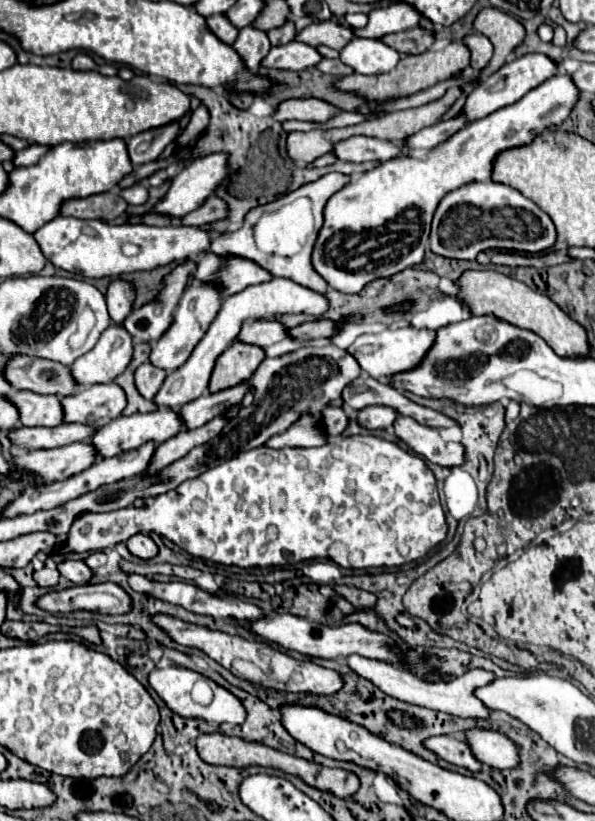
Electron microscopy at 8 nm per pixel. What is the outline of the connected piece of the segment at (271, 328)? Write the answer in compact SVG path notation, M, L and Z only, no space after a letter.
M247 320L247 324L243 324L243 332L239 334L239 340L247 344L259 344L261 348L285 338L289 338L289 330L277 320Z

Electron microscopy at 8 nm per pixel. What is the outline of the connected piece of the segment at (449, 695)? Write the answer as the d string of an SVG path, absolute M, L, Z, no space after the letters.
M349 656L349 668L353 672L357 672L359 676L367 678L369 682L373 682L379 690L383 690L385 694L389 694L397 700L417 704L417 706L425 706L425 708L433 708L433 710L447 712L447 714L453 714L453 716L461 716L461 718L487 718L489 716L489 708L473 696L473 690L479 684L487 684L487 680L493 680L491 672L485 672L485 670L477 668L477 670L469 670L467 674L463 674L455 680L449 680L449 682L443 682L443 684L431 684L431 682L425 682L425 680L421 680L419 676L415 676L407 670L401 670L401 668L391 666L387 662L363 658L363 656Z

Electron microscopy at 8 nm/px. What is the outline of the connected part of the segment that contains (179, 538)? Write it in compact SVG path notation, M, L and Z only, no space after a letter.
M367 434L367 436L347 436L347 438L341 440L341 444L331 442L331 444L319 446L319 448L281 448L281 450L273 450L273 448L261 446L261 448L253 448L249 452L241 452L239 456L235 456L235 460L227 460L227 462L203 472L195 480L183 482L179 488L175 488L171 492L165 492L163 496L157 496L155 500L149 500L141 508L131 506L131 508L123 508L119 512L103 512L103 514L81 516L71 526L71 532L67 534L67 546L63 548L63 552L105 550L109 546L115 546L119 542L129 540L133 534L155 532L159 536L165 536L167 540L171 540L173 544L177 544L179 548L183 548L185 552L189 552L195 558L209 560L209 562L215 562L215 564L225 564L225 566L269 568L269 566L291 566L291 564L299 564L299 562L307 562L307 560L331 560L341 568L397 568L397 566L403 566L403 564L425 558L437 544L441 544L447 538L447 528L449 526L447 526L447 518L445 518L445 512L443 512L443 506L441 506L441 500L439 500L437 480L435 480L435 474L429 470L427 462L421 456L403 450L395 442L389 442L389 440L383 440L379 436Z

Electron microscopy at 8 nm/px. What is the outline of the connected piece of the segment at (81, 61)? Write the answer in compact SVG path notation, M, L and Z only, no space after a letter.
M77 54L75 58L73 58L73 68L75 70L93 70L95 68L95 62L93 62L93 58L89 56L89 54Z

